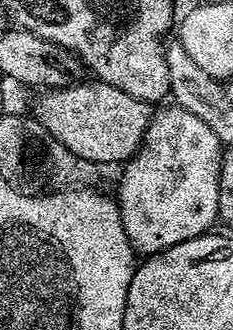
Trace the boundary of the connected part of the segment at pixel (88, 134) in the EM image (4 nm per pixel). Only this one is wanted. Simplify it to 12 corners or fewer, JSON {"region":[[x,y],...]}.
{"region":[[98,80],[44,89],[44,131],[96,164],[126,163],[148,103]]}

